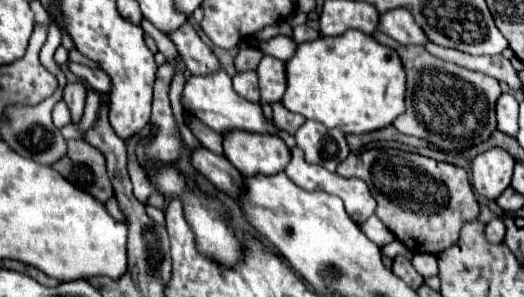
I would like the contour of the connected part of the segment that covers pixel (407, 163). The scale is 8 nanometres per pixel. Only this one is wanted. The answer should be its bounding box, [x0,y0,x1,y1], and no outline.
[336,149,478,255]

